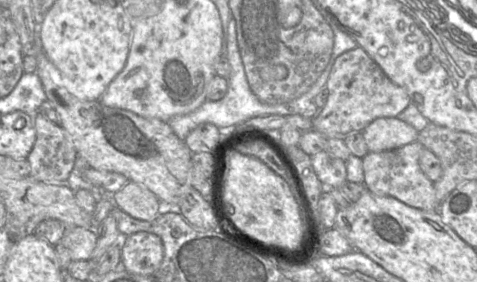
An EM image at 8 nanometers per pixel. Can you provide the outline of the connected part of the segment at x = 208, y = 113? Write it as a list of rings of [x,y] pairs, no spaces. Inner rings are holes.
[[[232,17],[229,19],[227,33],[225,36],[225,56],[231,66],[231,72],[228,77],[228,90],[226,95],[218,100],[218,101],[208,101],[206,100],[199,108],[196,110],[185,114],[173,117],[168,121],[169,126],[172,128],[173,132],[179,137],[181,140],[187,137],[187,135],[196,128],[201,123],[211,123],[217,126],[223,133],[223,136],[226,135],[230,130],[235,129],[241,123],[244,123],[250,118],[256,116],[263,115],[294,115],[294,114],[302,114],[304,110],[313,103],[314,98],[321,91],[327,90],[327,82],[329,79],[329,75],[332,69],[332,66],[341,54],[352,50],[357,47],[357,42],[353,40],[348,34],[344,31],[340,30],[338,27],[334,27],[332,25],[333,33],[334,33],[334,46],[331,58],[326,68],[317,79],[317,81],[311,86],[311,88],[305,92],[300,97],[294,99],[289,103],[283,104],[267,104],[261,102],[256,95],[251,91],[246,73],[244,70],[244,66],[241,60],[240,52],[237,44],[237,35],[236,35],[236,22]]]

